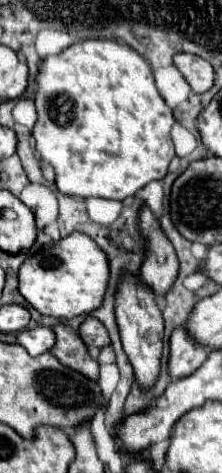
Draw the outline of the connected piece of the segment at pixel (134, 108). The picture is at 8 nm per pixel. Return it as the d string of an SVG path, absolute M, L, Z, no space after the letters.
M93 38L93 40L83 40L83 42L77 42L77 44L71 44L61 54L43 58L43 64L39 66L39 74L37 74L35 106L37 106L37 114L39 114L39 118L33 126L35 150L39 152L41 162L53 166L55 184L57 184L59 192L63 192L63 194L75 194L75 196L81 196L81 198L101 196L101 198L111 198L111 200L125 200L127 196L133 196L139 188L143 188L147 182L161 180L167 174L167 166L175 156L173 140L171 140L171 134L169 134L169 130L175 122L175 116L173 116L171 108L165 104L165 100L159 96L159 92L155 88L155 82L153 82L153 74L149 70L149 64L131 46L121 46L113 40L95 40Z

